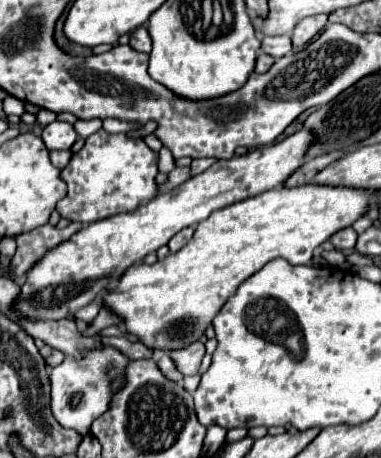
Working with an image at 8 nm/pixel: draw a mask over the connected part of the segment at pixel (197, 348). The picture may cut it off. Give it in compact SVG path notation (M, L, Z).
M195 343L195 345L189 345L185 349L179 349L177 353L171 353L171 359L175 361L177 369L183 373L183 375L195 375L199 365L201 365L201 359L205 355L205 345L203 343Z

